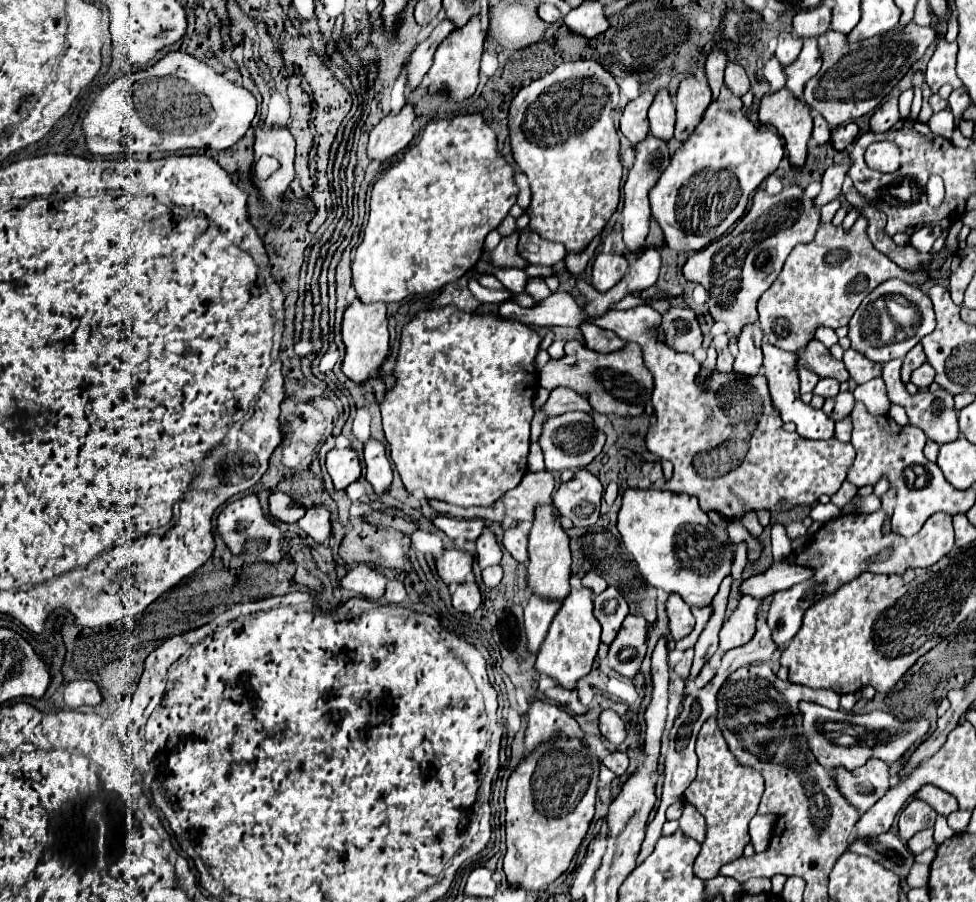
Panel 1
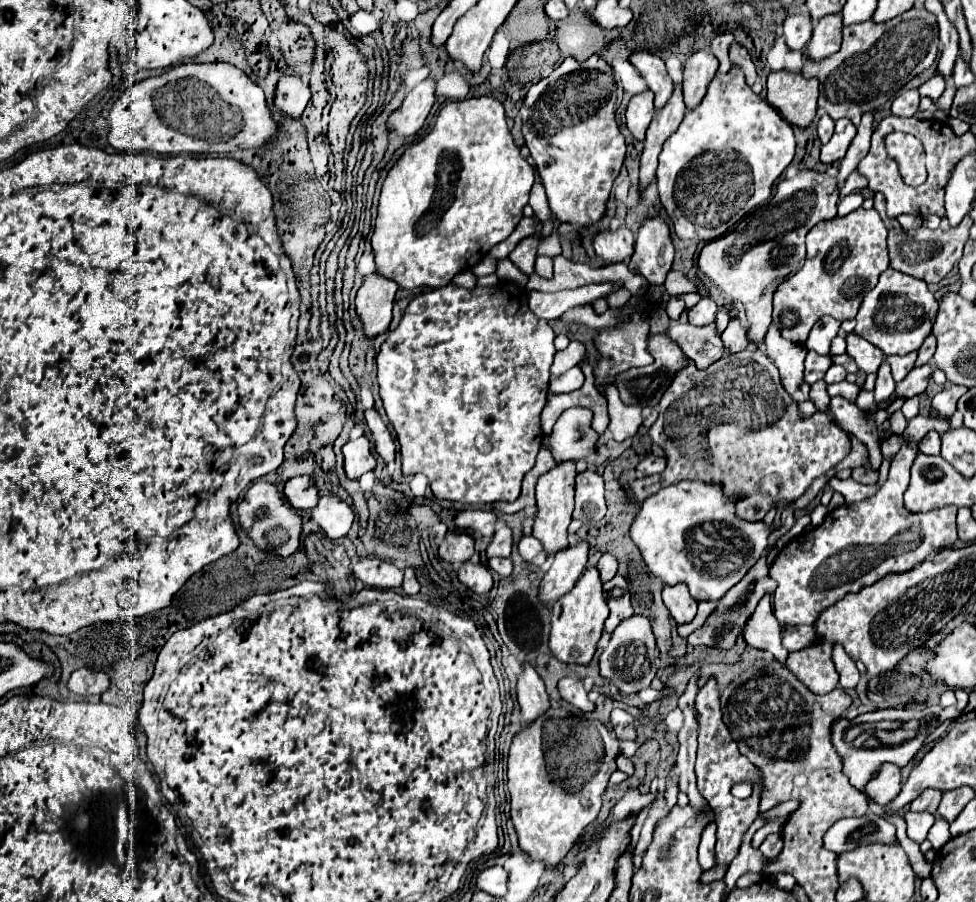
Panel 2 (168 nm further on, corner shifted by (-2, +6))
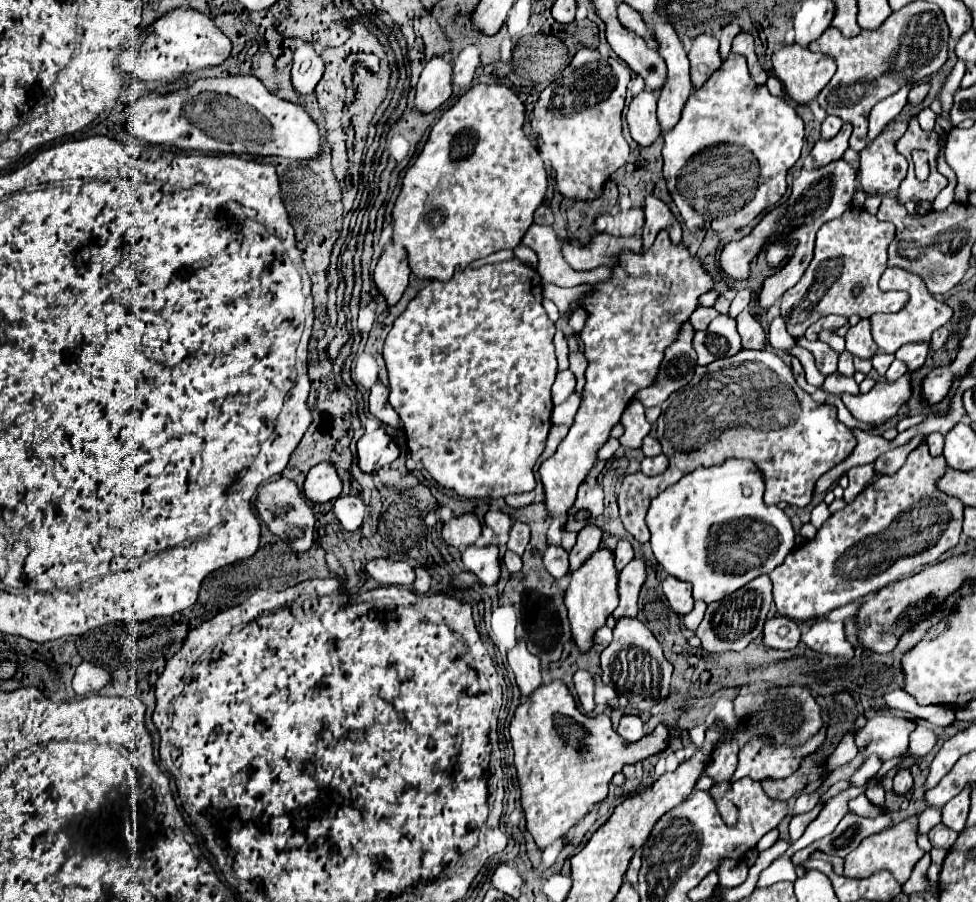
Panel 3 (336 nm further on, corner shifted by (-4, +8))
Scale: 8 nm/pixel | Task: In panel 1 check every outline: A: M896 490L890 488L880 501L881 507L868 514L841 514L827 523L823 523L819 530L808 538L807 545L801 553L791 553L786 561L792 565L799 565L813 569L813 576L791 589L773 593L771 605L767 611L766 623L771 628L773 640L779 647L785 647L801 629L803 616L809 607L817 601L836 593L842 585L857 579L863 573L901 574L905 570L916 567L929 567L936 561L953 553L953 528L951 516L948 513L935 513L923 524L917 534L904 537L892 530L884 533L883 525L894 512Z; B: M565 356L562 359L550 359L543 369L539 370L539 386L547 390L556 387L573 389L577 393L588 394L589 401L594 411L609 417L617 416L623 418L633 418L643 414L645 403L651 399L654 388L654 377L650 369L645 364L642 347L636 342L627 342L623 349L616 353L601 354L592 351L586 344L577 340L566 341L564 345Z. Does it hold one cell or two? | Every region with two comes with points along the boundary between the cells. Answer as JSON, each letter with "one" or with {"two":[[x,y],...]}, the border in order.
{"A":"one","B":"one"}

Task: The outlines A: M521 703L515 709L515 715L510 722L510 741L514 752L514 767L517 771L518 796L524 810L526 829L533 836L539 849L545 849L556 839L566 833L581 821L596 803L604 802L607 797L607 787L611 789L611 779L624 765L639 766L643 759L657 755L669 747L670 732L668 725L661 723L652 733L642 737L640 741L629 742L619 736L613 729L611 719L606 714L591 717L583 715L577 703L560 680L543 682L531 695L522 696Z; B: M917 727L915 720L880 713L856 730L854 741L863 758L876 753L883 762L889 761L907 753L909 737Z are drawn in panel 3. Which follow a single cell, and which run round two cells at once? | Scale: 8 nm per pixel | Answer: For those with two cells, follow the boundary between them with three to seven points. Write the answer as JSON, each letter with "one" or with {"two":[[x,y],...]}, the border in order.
{"A":"one","B":"one"}

